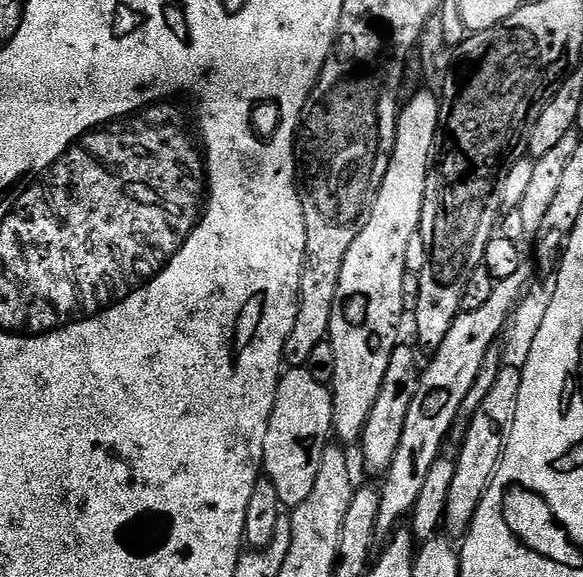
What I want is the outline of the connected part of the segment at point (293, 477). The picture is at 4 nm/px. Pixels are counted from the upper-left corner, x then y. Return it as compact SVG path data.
M307 367L288 368L280 377L270 426L266 430L262 472L274 484L281 505L291 510L314 490L322 454L330 447L332 430L332 393L329 385L314 382Z

